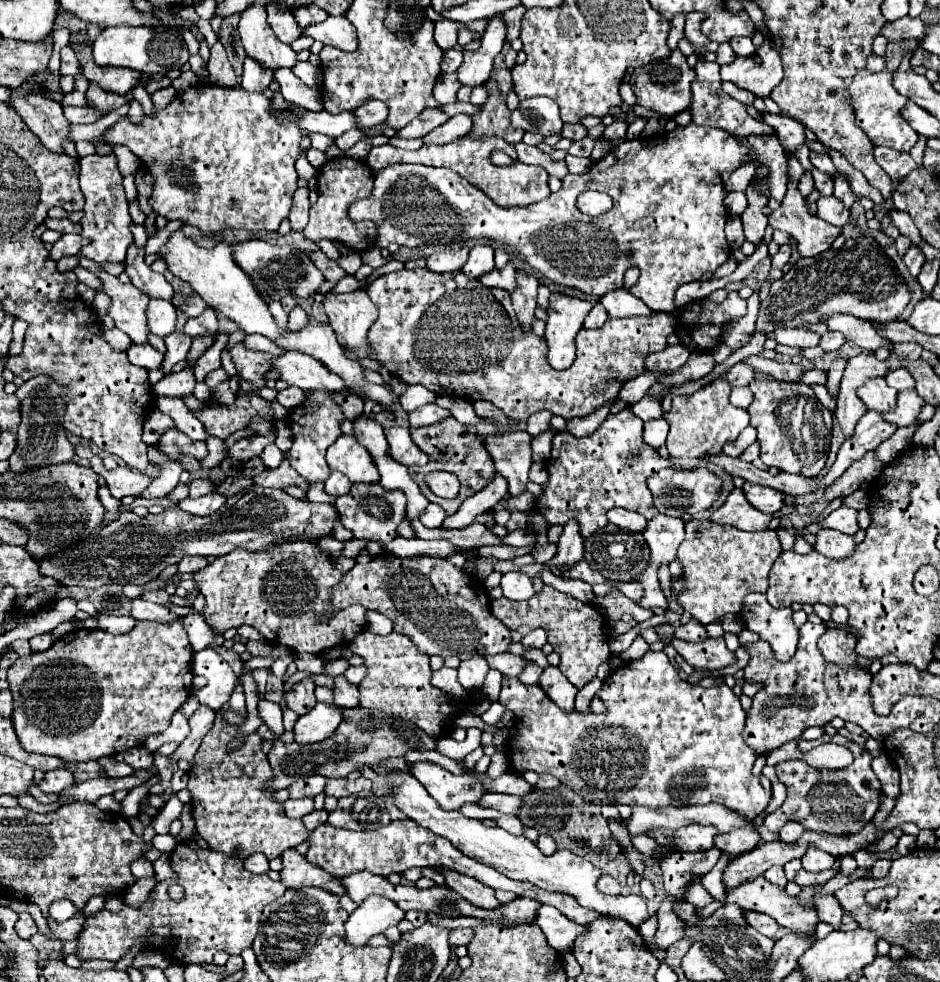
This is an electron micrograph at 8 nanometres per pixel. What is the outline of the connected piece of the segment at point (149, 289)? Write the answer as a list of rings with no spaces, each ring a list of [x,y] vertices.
[[[134,243],[128,249],[126,261],[124,261],[126,273],[132,279],[132,285],[138,287],[142,293],[146,293],[150,299],[162,299],[162,301],[172,301],[172,285],[164,279],[162,273],[154,273],[146,263],[144,263],[144,249],[138,249]]]

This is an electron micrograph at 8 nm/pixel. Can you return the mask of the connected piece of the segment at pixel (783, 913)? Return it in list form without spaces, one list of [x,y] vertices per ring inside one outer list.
[[[764,877],[744,881],[732,889],[726,887],[726,903],[736,903],[746,911],[766,913],[790,931],[808,931],[808,927],[814,931],[818,923],[814,909],[798,905],[794,897],[788,897],[784,889],[770,885]]]

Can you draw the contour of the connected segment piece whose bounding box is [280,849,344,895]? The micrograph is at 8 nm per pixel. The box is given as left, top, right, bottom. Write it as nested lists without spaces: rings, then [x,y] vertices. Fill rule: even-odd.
[[[294,849],[284,851],[282,855],[282,871],[280,883],[286,889],[300,891],[304,887],[320,887],[334,895],[344,895],[344,887],[340,887],[340,879],[320,871],[320,867],[312,867],[304,855],[298,855]]]

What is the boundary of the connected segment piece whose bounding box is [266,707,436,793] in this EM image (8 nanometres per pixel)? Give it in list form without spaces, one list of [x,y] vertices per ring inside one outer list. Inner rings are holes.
[[[362,707],[346,709],[344,719],[336,733],[320,743],[312,745],[298,745],[290,743],[286,745],[284,741],[276,739],[272,743],[272,749],[268,753],[268,761],[272,767],[272,779],[268,779],[266,787],[270,793],[278,789],[286,789],[292,785],[296,779],[304,779],[308,775],[324,775],[324,777],[346,777],[354,769],[368,765],[376,767],[384,763],[386,759],[392,757],[404,757],[408,751],[430,751],[436,749],[436,739],[428,739],[424,731],[420,731],[414,723],[408,723],[406,719],[400,719],[400,733],[398,733],[398,719],[380,713],[376,709],[364,711]]]

